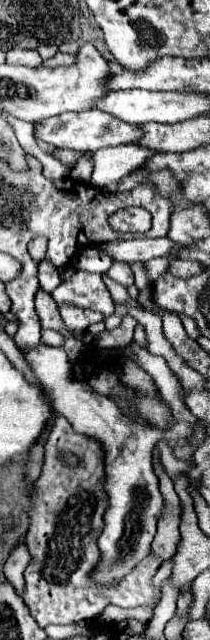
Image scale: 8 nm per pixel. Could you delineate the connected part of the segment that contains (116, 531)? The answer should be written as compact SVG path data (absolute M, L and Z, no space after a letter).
M39 343L31 351L23 353L23 359L43 383L49 397L53 397L55 411L67 417L77 433L95 439L103 449L105 493L109 495L109 503L103 515L105 527L97 539L101 557L93 567L91 581L97 585L119 585L119 581L135 569L137 561L143 561L149 555L149 547L155 537L155 525L163 509L163 497L159 491L159 479L151 469L151 457L153 447L159 439L163 439L163 433L159 429L141 427L139 423L127 419L105 395L97 393L87 383L75 381L71 377L67 353L61 347Z

